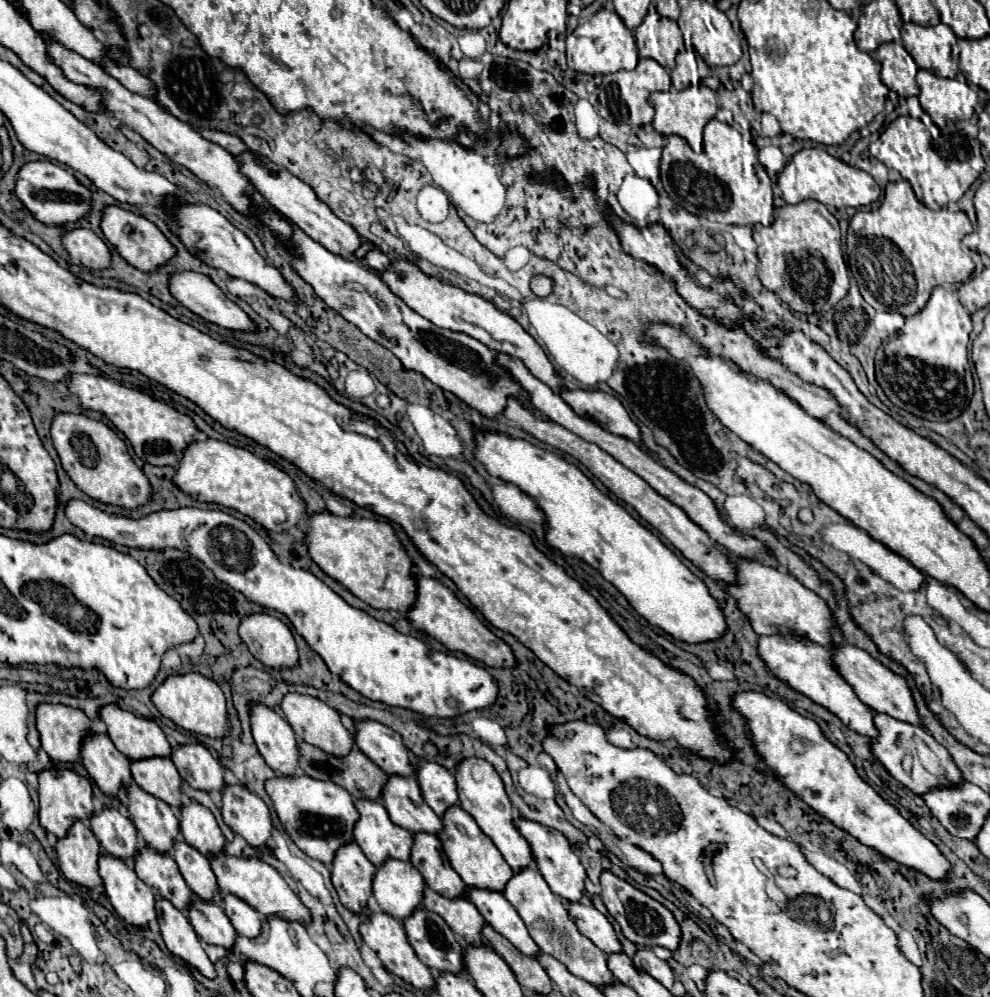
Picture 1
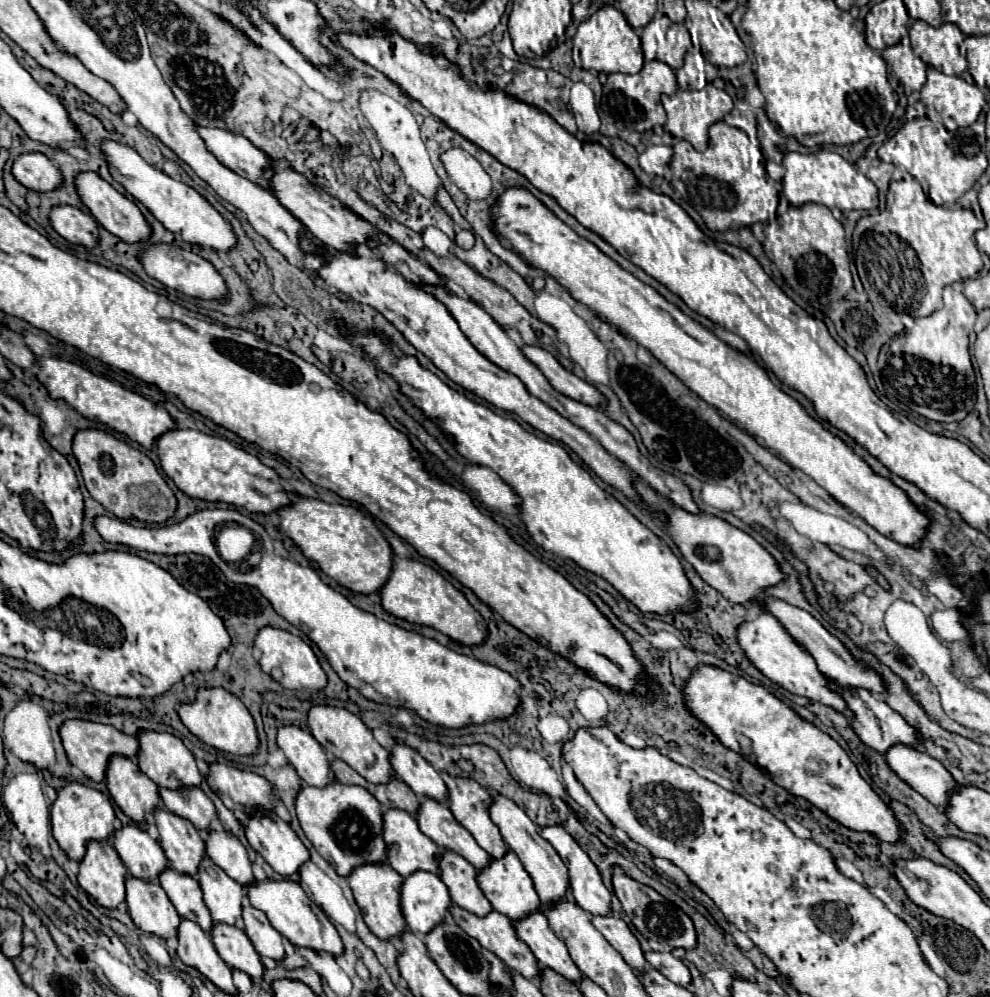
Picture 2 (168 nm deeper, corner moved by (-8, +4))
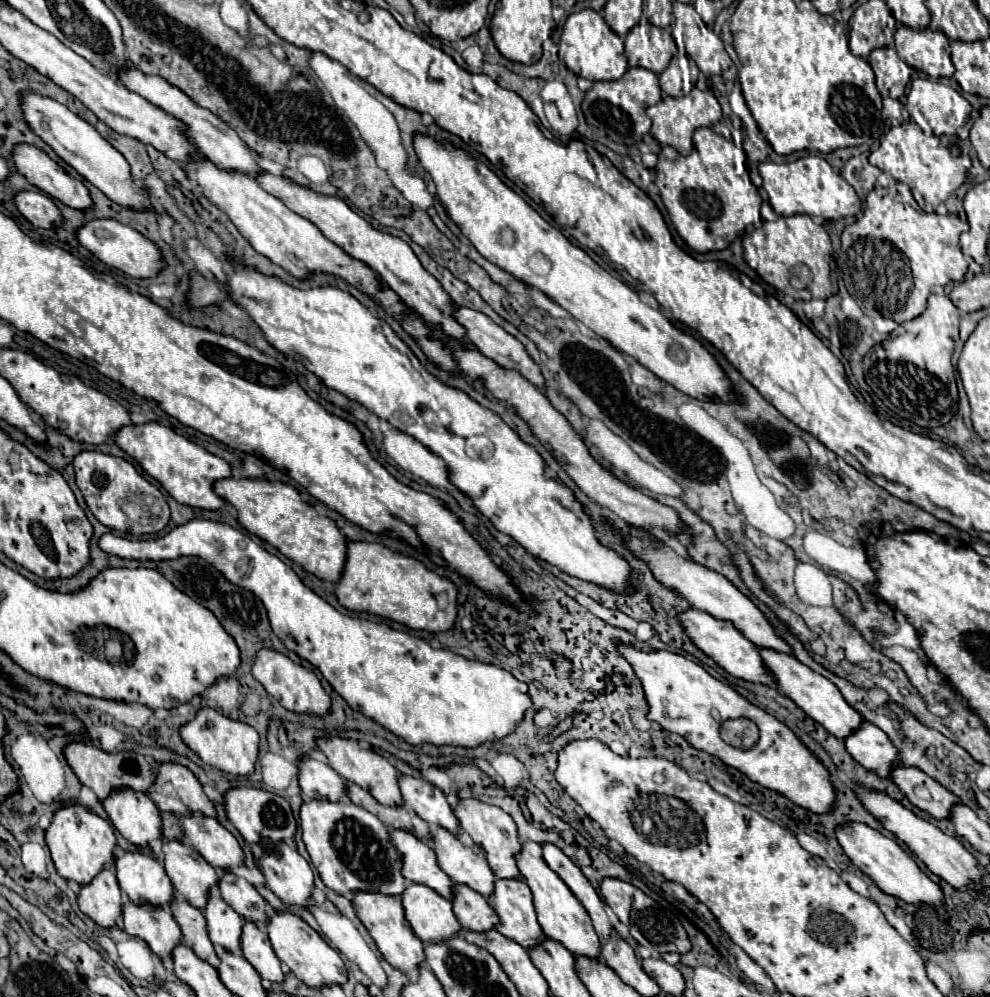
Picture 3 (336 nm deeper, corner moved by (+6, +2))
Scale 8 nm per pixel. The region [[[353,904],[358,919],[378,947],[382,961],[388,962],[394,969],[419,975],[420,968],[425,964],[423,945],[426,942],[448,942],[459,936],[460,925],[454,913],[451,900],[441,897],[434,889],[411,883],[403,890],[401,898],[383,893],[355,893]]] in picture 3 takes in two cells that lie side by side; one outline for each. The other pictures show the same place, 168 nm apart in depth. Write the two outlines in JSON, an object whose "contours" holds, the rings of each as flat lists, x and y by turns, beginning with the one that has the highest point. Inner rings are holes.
{"contours":[[[411,883,401,895,403,912,411,932,426,942,448,942,459,936,460,925,451,900,441,897,434,889]],[[355,893,353,904,358,919,362,921,366,930,378,947,382,961,388,962,394,969,406,973,419,975,420,968,425,964,423,956,423,945,415,933,411,932,411,927,407,924,405,912,401,898,393,895,383,895,383,893]]]}

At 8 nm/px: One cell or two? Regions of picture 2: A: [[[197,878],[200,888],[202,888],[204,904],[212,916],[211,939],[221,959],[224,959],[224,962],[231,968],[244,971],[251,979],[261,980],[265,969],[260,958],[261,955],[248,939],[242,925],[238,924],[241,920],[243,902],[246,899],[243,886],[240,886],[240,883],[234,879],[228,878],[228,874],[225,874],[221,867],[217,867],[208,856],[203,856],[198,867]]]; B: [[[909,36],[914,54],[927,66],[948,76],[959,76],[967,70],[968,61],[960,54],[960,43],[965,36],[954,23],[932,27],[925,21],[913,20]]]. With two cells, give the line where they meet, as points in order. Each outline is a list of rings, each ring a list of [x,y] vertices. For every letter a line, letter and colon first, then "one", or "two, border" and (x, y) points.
A: two, border (212, 923), (226, 922), (229, 925), (232, 923), (237, 924)
B: one

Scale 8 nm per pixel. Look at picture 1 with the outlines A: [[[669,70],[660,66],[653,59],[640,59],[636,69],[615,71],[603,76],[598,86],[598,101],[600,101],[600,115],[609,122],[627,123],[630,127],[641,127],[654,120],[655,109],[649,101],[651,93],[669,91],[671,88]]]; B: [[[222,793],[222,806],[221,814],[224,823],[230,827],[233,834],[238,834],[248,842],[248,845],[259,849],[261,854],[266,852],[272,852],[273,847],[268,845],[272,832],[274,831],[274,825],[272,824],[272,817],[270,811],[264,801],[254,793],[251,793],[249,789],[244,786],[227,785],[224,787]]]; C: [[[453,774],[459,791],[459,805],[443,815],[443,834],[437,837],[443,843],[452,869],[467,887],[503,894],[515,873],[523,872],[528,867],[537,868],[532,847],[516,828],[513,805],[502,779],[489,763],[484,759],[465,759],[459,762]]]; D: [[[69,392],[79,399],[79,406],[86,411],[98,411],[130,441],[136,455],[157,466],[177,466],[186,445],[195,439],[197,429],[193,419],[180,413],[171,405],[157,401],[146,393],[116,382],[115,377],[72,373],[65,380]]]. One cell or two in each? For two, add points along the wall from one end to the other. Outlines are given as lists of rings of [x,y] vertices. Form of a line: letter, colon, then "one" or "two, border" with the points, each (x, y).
A: one
B: one
C: two, border (458, 805), (471, 816), (477, 826), (499, 850), (505, 862), (515, 872)
D: one

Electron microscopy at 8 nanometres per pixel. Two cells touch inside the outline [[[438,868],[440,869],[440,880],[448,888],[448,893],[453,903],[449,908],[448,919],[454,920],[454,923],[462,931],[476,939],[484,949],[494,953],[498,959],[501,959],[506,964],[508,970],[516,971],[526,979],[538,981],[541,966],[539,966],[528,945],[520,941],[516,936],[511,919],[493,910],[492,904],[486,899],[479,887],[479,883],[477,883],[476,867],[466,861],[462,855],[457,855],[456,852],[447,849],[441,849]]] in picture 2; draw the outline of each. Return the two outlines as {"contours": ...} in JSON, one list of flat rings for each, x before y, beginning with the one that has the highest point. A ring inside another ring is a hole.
{"contours":[[[441,849,438,858,440,880,446,888,453,904,470,911,477,917,484,917,493,911,492,904,477,883,477,870,462,855,447,849]],[[453,904,449,908,448,919,454,920,454,923,462,931,473,939,476,939,484,949,488,949,488,951,494,953,498,959,501,959,506,964,508,970,516,971,516,973,520,973,526,979,538,981,541,966,539,966,536,957,534,957,528,945,520,941,516,936,515,928,513,928,509,917,505,917,505,915,495,910,489,911,484,917,477,917,477,915,470,913,470,911,466,911,466,909]]]}

